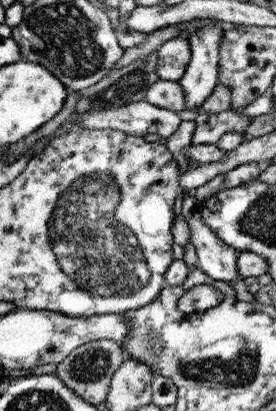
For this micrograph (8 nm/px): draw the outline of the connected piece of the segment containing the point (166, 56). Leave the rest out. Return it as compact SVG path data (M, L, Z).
M177 36L164 42L157 50L156 73L161 80L178 81L191 60L188 38Z

